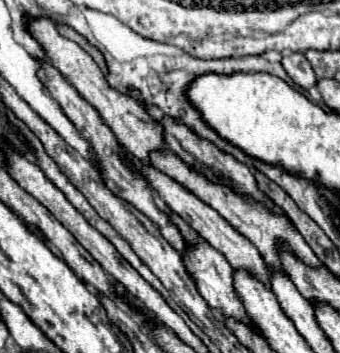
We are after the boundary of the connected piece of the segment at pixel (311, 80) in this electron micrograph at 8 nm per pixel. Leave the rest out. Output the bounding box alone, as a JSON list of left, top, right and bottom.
[282,53,316,89]

